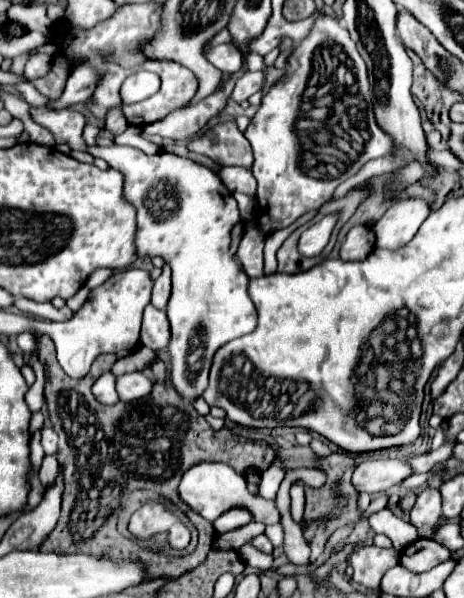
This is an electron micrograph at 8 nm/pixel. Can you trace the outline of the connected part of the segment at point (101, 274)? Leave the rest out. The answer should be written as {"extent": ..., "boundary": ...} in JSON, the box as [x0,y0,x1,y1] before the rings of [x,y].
{"extent":[86,268,114,290],"boundary":[[[96,268],[96,270],[88,276],[86,286],[88,286],[90,290],[94,290],[94,288],[98,288],[100,284],[104,284],[112,274],[114,274],[114,270],[112,270],[112,268]]]}

